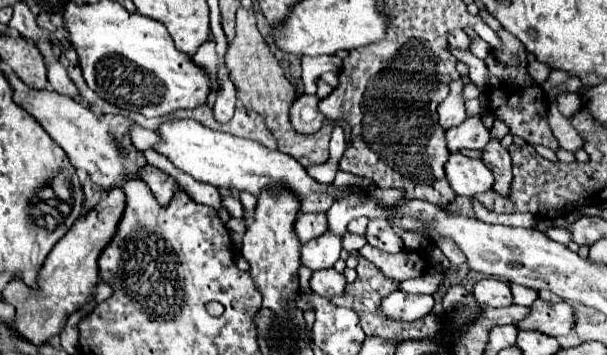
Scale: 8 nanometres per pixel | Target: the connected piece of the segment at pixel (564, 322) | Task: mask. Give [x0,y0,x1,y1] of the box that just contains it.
[518,300,576,336]

